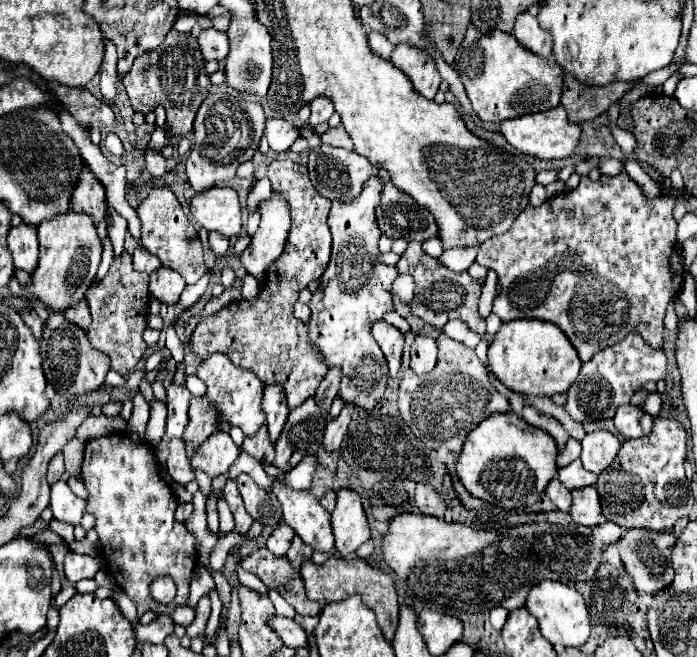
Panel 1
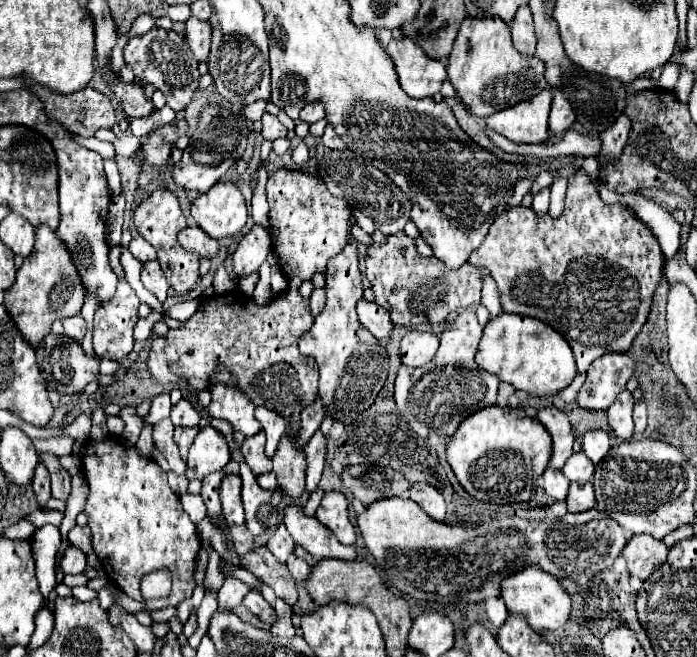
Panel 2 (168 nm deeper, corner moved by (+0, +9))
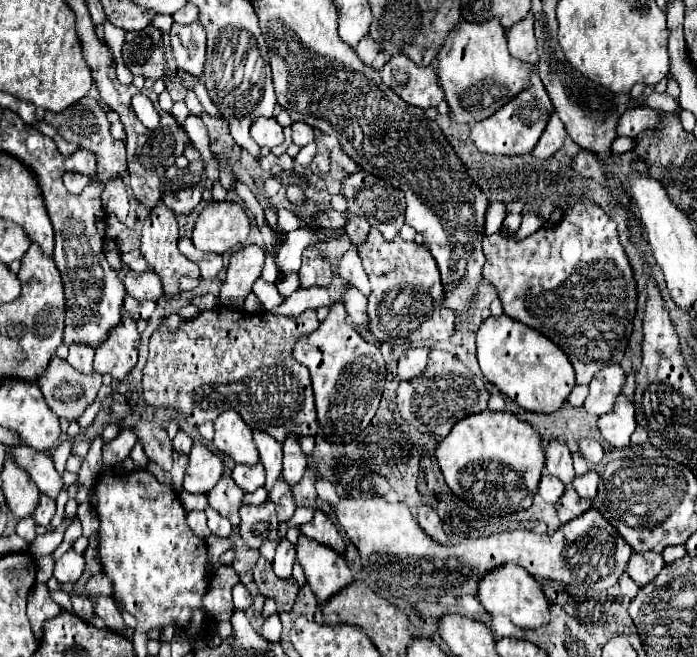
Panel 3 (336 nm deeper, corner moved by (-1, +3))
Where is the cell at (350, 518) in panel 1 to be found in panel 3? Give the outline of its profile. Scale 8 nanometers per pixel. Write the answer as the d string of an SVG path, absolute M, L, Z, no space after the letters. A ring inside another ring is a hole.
M314 511L314 519L306 525L300 525L300 535L314 539L322 545L328 545L336 553L344 553L344 541L342 541L340 531L322 511Z

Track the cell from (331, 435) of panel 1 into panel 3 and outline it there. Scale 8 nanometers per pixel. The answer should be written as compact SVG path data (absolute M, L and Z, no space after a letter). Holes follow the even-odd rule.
M308 469L308 471L304 473L304 477L300 479L300 483L292 487L296 507L312 507L312 505L314 505L314 499L316 499L314 481L316 481L316 479L314 479L314 471Z

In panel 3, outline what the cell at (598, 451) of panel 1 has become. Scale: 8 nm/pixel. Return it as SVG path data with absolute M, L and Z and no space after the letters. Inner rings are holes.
M582 439L582 441L580 441L580 455L582 455L588 463L596 465L596 463L602 461L604 449L602 449L602 445L600 445L598 441L594 441L594 439Z

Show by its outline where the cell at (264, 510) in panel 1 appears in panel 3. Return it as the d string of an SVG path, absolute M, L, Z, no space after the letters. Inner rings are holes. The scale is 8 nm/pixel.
M266 501L262 505L242 505L240 519L240 535L248 547L260 549L264 541L276 539L278 519L272 501Z

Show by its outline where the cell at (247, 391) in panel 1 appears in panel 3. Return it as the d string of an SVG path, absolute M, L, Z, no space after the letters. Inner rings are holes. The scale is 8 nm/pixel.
M234 411L220 413L214 421L214 447L234 459L234 463L242 463L254 467L258 463L258 451L252 439L250 427L238 417Z

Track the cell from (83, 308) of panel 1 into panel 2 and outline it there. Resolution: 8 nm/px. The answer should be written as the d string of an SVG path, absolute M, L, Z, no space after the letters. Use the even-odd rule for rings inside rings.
M73 315L69 319L63 319L63 327L65 327L65 335L69 335L75 341L81 341L87 333L87 323L81 315Z

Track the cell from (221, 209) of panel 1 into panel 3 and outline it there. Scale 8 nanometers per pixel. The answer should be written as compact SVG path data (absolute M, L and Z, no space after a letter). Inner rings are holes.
M212 201L200 213L192 241L194 247L204 253L226 253L246 243L250 231L250 219L238 203Z

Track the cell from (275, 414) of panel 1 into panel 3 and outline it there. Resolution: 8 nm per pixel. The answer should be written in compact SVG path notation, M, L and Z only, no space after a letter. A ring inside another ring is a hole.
M254 433L254 443L256 443L258 455L260 455L260 463L264 465L264 471L266 471L264 487L266 487L266 491L270 491L274 481L282 473L282 445L266 433Z

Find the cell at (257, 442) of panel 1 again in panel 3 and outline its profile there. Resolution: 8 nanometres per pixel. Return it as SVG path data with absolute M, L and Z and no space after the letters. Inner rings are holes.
M258 463L256 467L246 467L246 465L236 465L232 469L232 479L234 483L246 491L246 493L254 493L258 487L264 485L264 469Z

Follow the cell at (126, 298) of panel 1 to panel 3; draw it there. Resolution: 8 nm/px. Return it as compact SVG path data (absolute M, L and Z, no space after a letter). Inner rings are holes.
M128 315L122 317L122 323L112 329L110 337L96 349L94 371L100 375L112 375L122 381L138 361L140 333L136 331L136 321Z

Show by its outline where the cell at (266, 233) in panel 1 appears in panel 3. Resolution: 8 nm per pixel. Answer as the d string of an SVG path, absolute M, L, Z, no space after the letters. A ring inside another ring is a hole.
M244 247L232 253L226 269L226 279L218 295L220 305L226 305L228 309L238 309L238 311L244 309L244 301L264 267L264 257L266 255L260 247Z

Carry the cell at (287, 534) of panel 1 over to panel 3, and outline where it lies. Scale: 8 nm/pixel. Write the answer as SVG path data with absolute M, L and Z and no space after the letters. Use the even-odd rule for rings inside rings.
M284 539L276 549L276 557L274 557L274 563L272 563L274 573L280 579L292 579L294 561L296 561L296 549L288 539Z

